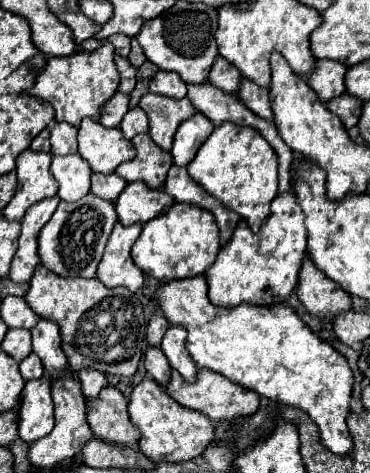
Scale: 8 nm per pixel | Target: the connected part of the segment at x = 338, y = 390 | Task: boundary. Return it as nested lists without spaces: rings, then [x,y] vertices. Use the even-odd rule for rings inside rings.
[[[204,275],[170,281],[156,291],[154,299],[170,325],[180,325],[188,331],[186,349],[198,367],[220,373],[262,397],[306,411],[320,427],[322,443],[332,453],[352,453],[354,445],[346,417],[350,413],[354,375],[348,361],[328,343],[320,341],[290,307],[282,303],[270,307],[216,307],[208,299]]]

